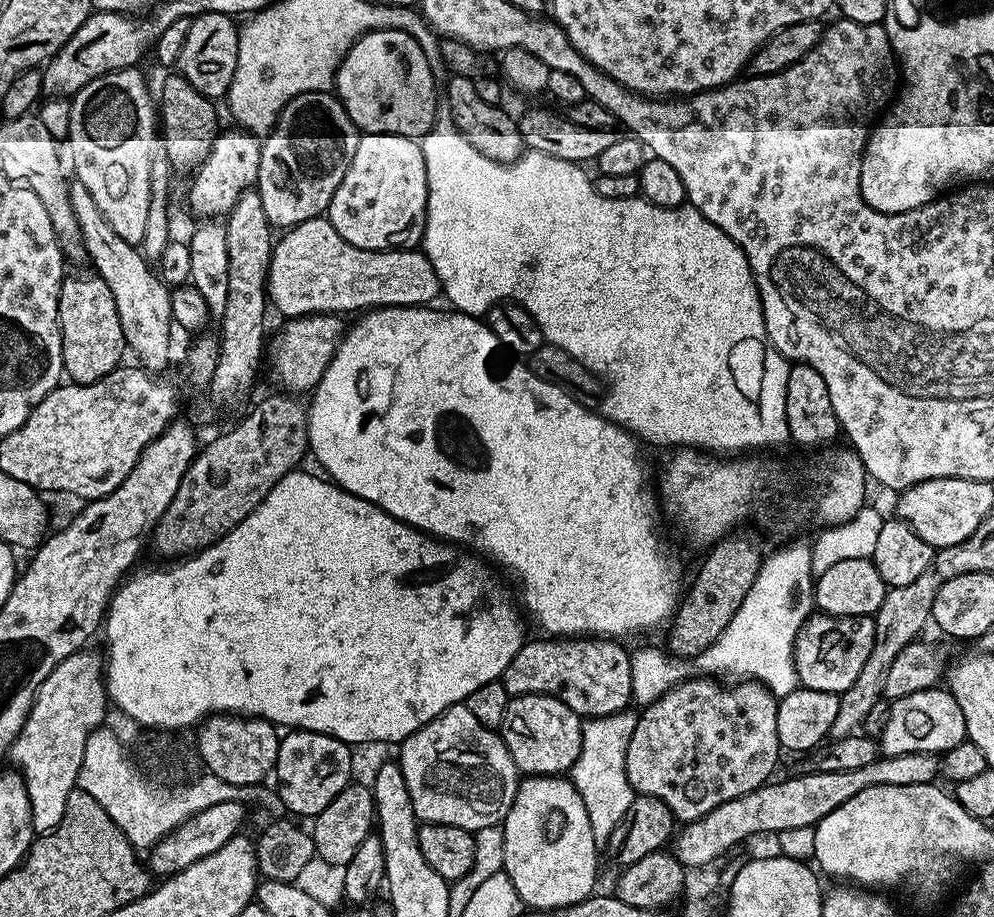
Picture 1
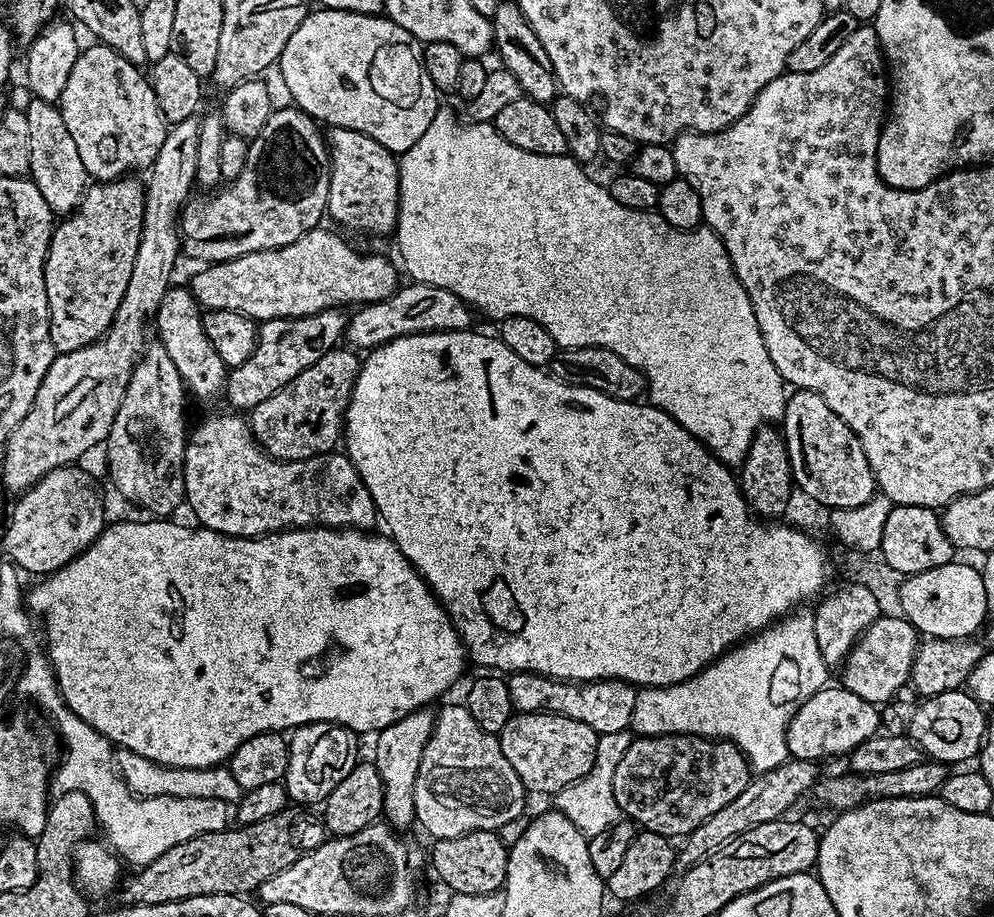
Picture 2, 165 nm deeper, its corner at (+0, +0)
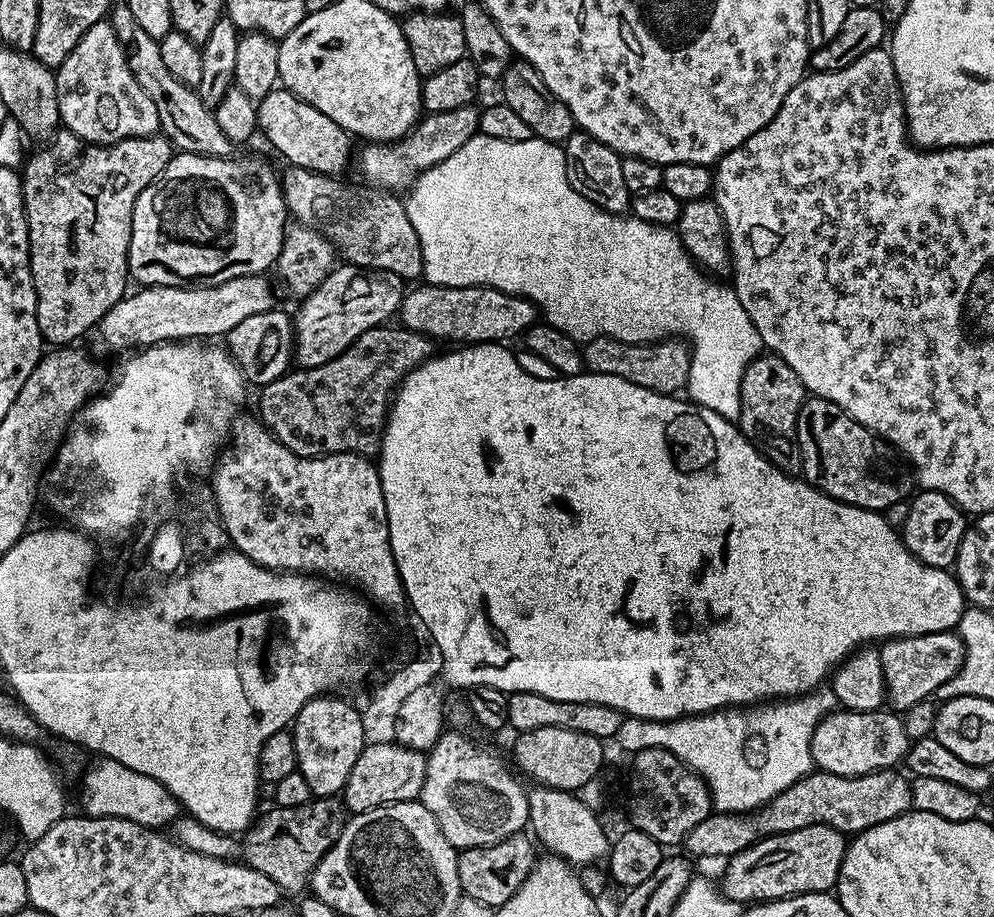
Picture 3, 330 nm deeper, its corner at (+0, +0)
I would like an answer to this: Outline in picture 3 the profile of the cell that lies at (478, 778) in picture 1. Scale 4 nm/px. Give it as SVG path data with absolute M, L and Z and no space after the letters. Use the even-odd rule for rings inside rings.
M445 731L436 739L436 745L427 753L427 758L426 778L418 799L426 806L426 810L430 810L430 814L434 814L442 834L456 849L481 848L525 831L528 824L528 798L525 789L520 789L521 781L515 775L512 777L474 741L467 740L460 732Z

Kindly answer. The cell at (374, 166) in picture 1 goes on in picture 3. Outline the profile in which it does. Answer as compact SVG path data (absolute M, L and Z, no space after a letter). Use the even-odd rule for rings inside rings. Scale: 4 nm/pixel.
M283 86L275 87L272 92L258 101L256 123L262 136L264 132L265 138L288 159L287 163L291 167L320 172L323 176L336 176L347 166L348 159L351 156L353 159L354 148L352 152L352 143L354 143L354 140L348 131L342 126L338 126L338 122L333 122L331 118L326 118L326 114L322 114L322 110L314 110L314 106L302 102L293 92L289 92Z

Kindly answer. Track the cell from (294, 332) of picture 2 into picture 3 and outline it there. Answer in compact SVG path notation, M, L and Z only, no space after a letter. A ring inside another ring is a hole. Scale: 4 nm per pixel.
M347 262L333 267L331 274L309 296L299 301L300 309L294 312L295 363L302 368L313 368L330 362L330 358L338 358L338 354L346 351L359 336L366 334L366 330L387 325L391 321L388 319L399 313L405 291L406 282L390 270L379 272L373 268L356 268Z

